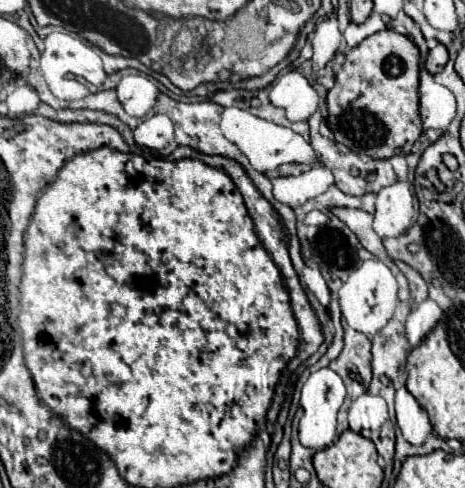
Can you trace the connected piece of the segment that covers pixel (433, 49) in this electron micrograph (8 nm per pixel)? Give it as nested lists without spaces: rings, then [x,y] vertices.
[[[429,40],[427,44],[429,44],[427,70],[429,70],[431,74],[441,72],[441,68],[443,68],[443,66],[445,66],[445,62],[449,60],[449,52],[447,52],[447,48],[445,48],[441,42],[437,42],[437,40]]]

